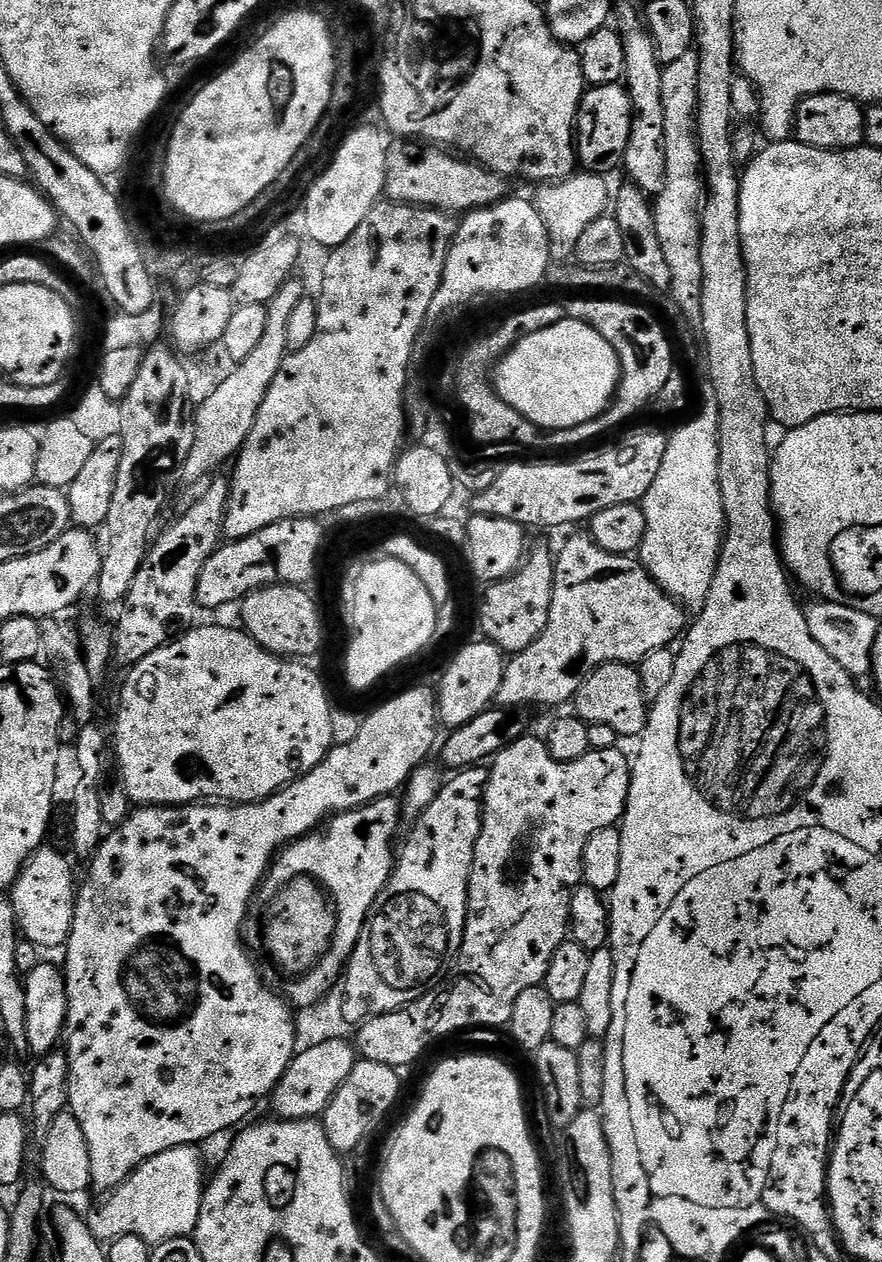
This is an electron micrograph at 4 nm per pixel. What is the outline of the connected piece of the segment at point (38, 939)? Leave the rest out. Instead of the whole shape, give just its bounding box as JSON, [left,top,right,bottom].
[14,846,78,948]

